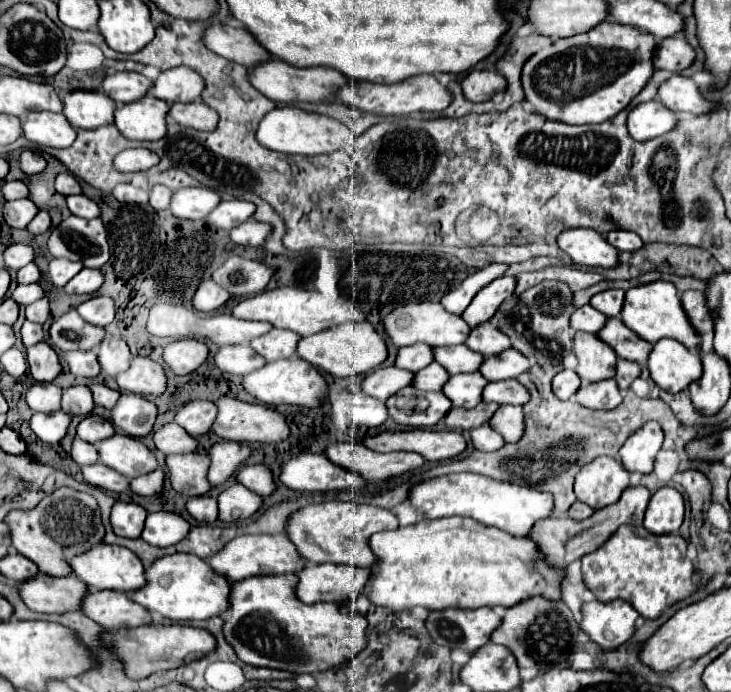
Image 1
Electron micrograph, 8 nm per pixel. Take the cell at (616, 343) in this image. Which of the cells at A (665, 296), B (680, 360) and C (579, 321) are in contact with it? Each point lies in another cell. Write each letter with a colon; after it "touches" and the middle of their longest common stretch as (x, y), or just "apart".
A: touches (634, 331)
B: touches (647, 355)
C: touches (602, 326)

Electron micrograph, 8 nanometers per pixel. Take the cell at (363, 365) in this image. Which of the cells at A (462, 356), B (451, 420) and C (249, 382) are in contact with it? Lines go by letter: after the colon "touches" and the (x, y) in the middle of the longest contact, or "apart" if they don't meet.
A: apart
B: apart
C: touches (310, 363)

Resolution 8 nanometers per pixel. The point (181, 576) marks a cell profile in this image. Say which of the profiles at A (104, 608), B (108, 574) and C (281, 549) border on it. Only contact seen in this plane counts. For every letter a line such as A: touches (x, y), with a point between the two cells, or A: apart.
A: touches (140, 605)
B: touches (143, 585)
C: touches (215, 573)

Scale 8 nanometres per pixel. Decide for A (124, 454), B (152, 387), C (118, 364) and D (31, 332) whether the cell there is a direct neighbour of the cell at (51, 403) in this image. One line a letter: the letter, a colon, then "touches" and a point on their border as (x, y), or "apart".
A: apart
B: apart
C: apart
D: apart

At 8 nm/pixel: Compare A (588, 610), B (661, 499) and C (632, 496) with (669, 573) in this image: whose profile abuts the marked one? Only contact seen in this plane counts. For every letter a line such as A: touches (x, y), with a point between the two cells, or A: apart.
A: touches (620, 599)
B: touches (657, 533)
C: touches (610, 537)

